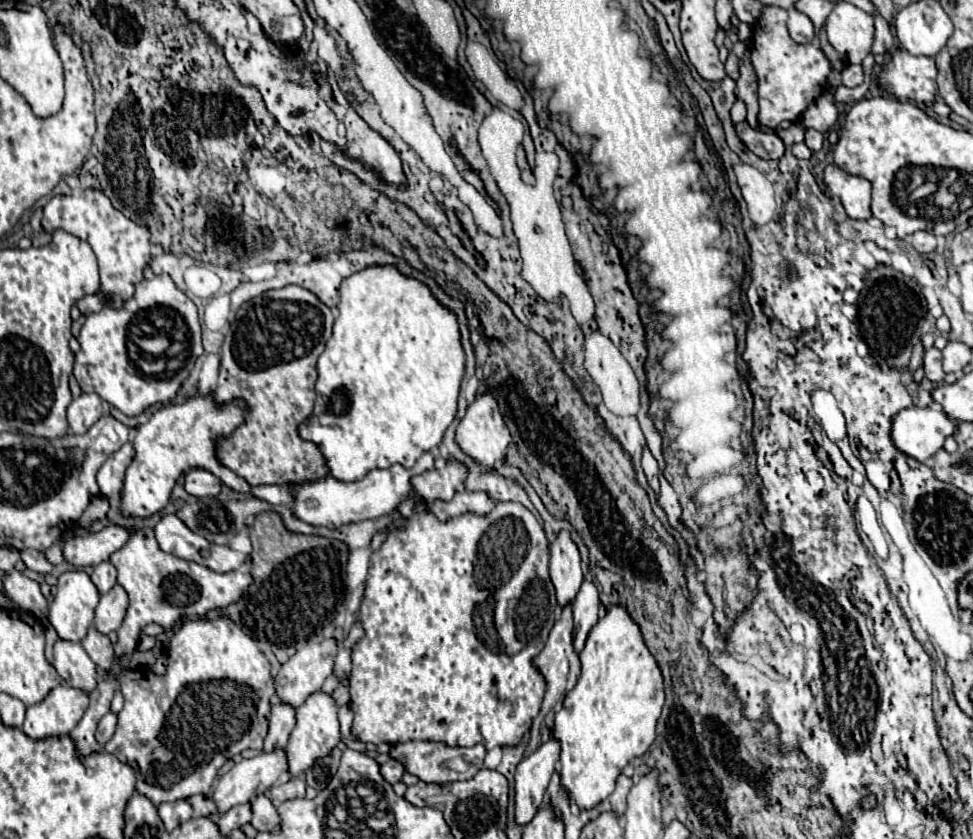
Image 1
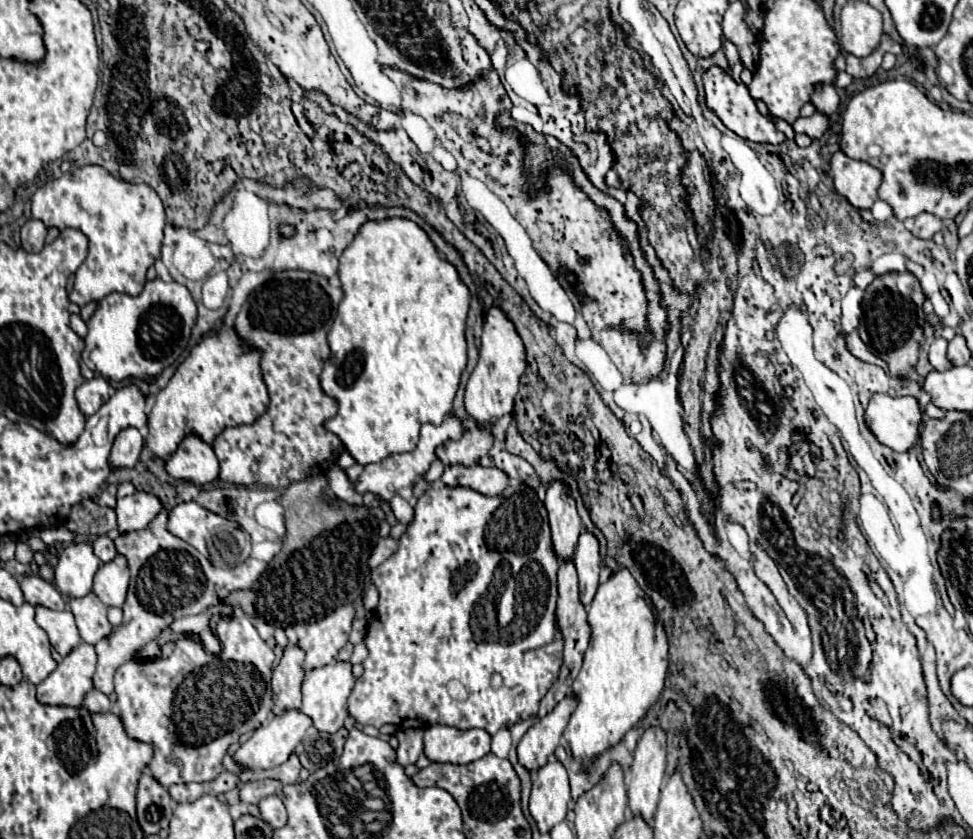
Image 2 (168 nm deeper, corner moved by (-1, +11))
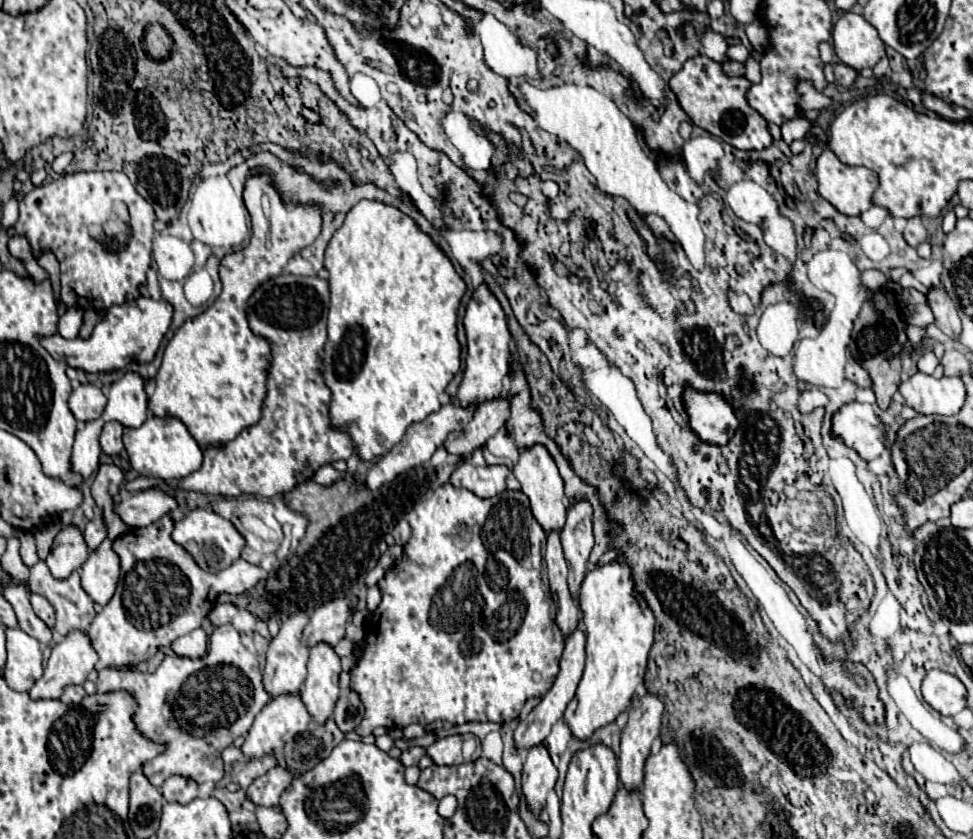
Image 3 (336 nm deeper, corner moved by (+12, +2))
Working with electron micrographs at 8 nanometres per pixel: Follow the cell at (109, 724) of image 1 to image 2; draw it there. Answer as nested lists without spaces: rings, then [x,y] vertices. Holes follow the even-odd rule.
[[[91,687],[91,691],[85,695],[83,703],[85,703],[87,709],[91,709],[91,713],[107,713],[111,709],[109,697],[105,693],[101,693],[99,689],[95,689],[95,687]]]

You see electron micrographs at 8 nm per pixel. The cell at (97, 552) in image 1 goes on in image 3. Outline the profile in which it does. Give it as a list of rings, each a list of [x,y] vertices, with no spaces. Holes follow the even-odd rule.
[[[158,488],[126,494],[122,502],[118,504],[118,516],[126,526],[140,528],[150,526],[164,514],[168,514],[172,508],[176,508],[176,500],[168,494],[164,494]]]

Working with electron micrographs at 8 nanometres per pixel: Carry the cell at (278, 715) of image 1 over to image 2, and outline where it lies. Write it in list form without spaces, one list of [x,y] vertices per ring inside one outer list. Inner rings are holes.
[[[287,645],[279,665],[273,669],[273,713],[283,713],[283,709],[301,707],[301,683],[305,679],[303,671],[305,651],[299,645]]]

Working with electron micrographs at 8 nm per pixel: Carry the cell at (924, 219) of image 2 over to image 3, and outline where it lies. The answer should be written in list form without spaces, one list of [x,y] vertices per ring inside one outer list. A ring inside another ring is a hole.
[[[920,216],[916,218],[910,218],[906,228],[904,228],[904,240],[910,244],[910,246],[918,246],[926,240],[926,228],[924,228],[924,222]]]

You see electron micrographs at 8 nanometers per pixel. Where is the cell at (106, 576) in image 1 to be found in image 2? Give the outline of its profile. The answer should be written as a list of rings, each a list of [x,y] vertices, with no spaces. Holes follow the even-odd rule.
[[[99,535],[99,537],[95,539],[95,543],[93,543],[93,549],[95,549],[95,555],[97,555],[103,563],[111,561],[111,557],[117,555],[115,545],[113,545],[113,541],[111,541],[107,535]]]

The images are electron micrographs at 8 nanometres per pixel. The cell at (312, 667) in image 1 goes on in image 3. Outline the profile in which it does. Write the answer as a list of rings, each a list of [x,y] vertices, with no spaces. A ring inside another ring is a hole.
[[[336,598],[316,608],[304,628],[302,642],[306,642],[308,648],[316,646],[318,642],[336,646],[344,638],[344,626],[352,614],[350,610],[354,602],[356,598]]]

